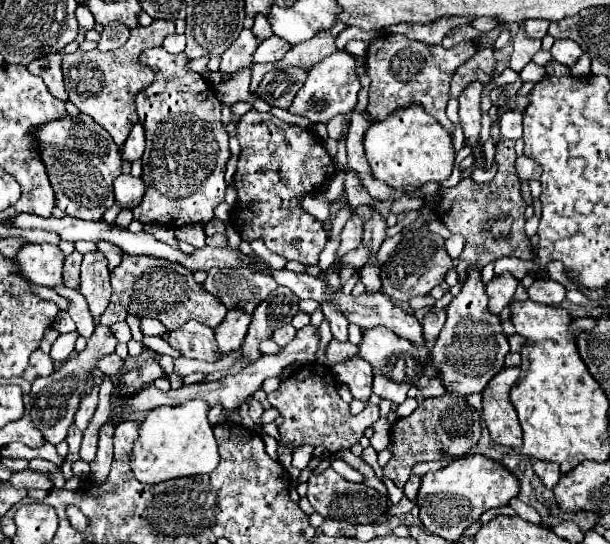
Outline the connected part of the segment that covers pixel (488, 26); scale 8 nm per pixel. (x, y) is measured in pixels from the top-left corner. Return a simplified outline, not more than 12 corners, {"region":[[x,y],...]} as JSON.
{"region":[[476,18],[472,26],[484,34],[506,24],[492,22],[492,18]]}

